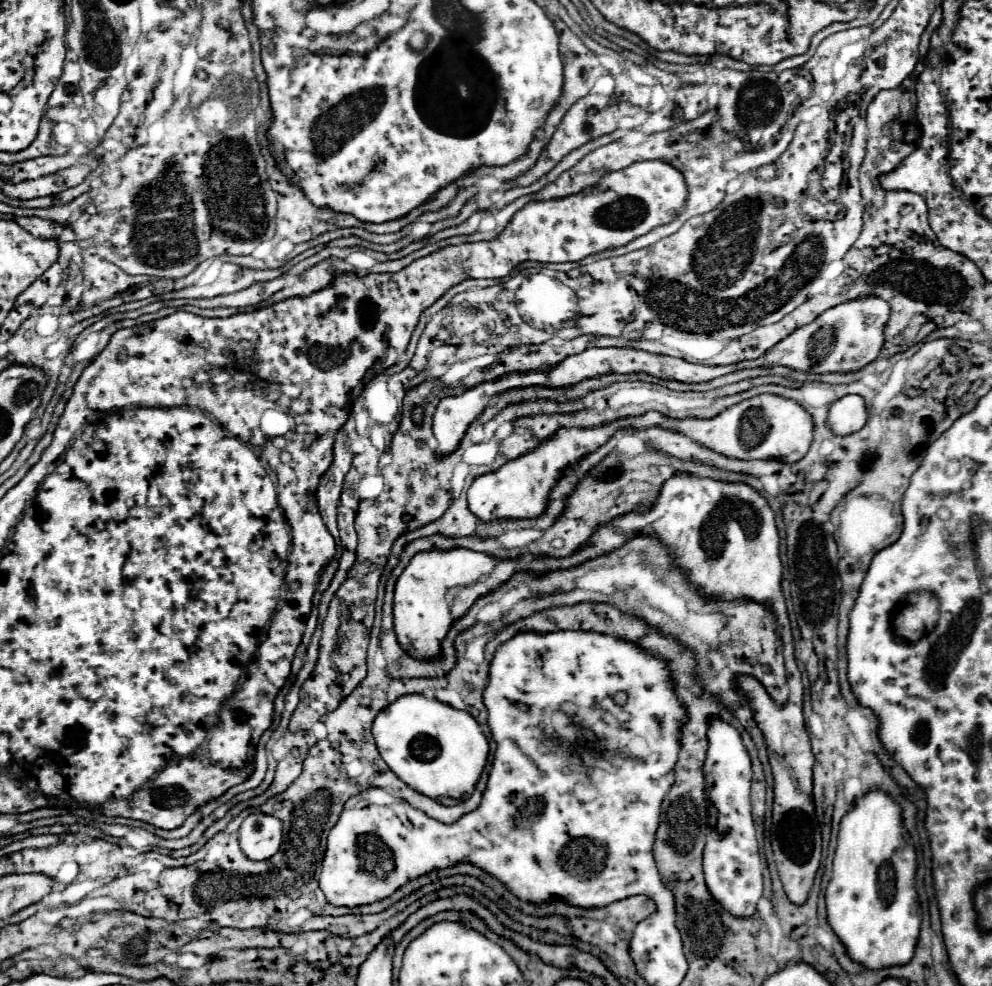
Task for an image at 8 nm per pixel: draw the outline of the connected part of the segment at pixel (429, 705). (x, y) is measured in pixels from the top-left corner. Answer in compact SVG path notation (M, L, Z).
M404 694L382 708L374 718L372 736L380 756L400 780L444 806L462 802L464 794L468 798L486 766L488 740L478 722L468 712L424 694Z

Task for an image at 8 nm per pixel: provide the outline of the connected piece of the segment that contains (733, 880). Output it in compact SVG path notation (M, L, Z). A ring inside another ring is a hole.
M718 716L708 718L707 738L709 746L703 771L714 775L711 787L706 788L706 798L716 808L716 822L706 836L704 878L710 894L721 906L734 916L748 918L756 912L756 904L762 898L762 860L750 814L750 754L744 748L738 730ZM716 870L720 870L720 888L716 888Z

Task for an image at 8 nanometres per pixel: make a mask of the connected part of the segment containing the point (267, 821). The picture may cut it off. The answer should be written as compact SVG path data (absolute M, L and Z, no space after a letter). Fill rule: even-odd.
M248 814L238 830L240 848L250 860L266 860L279 851L282 822L270 814Z

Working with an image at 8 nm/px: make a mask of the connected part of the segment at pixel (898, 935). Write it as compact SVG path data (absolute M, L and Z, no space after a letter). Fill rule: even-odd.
M880 788L868 790L852 808L844 814L838 832L838 848L832 866L832 880L826 888L828 924L846 946L852 960L864 964L868 970L878 970L896 964L908 964L912 960L916 938L922 922L922 908L914 884L916 876L916 850L908 830L904 828L902 808L890 794Z

